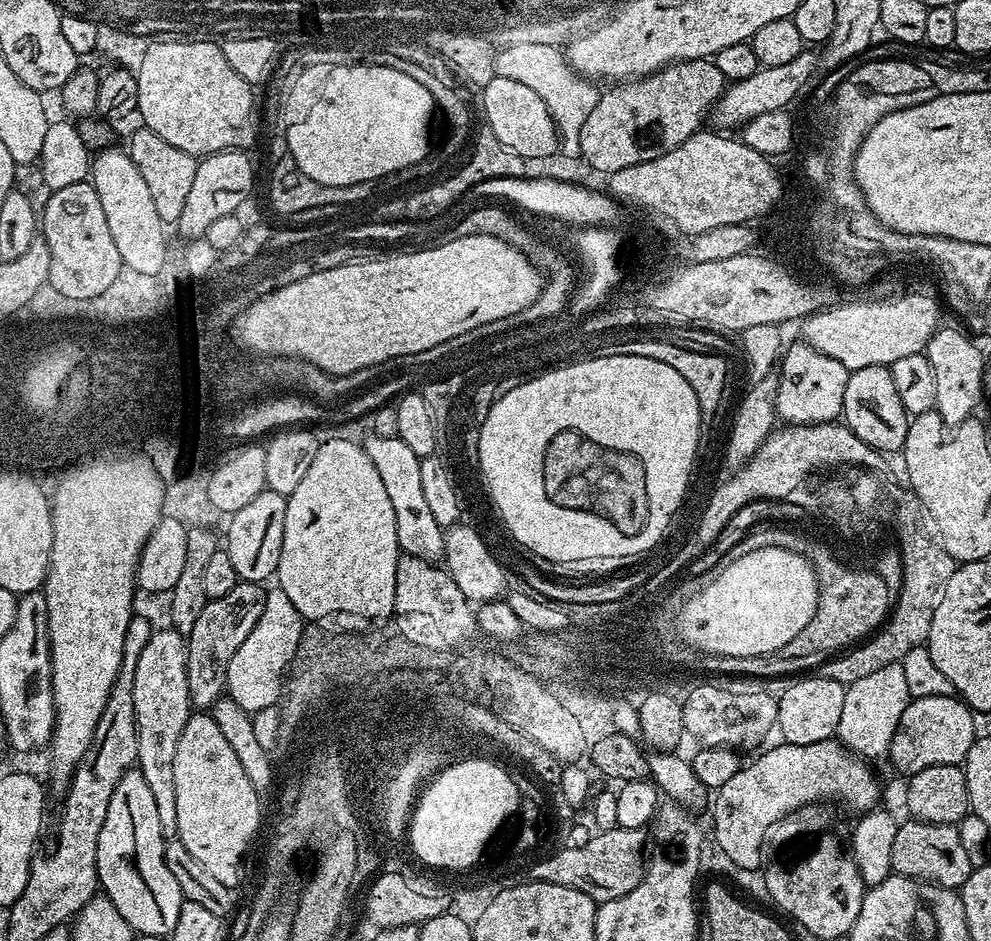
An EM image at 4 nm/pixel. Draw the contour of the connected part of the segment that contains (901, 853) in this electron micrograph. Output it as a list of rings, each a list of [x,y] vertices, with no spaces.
[[[908,818],[894,834],[894,846],[890,850],[892,870],[898,876],[911,876],[913,880],[926,880],[940,888],[958,890],[970,878],[974,865],[962,847],[959,827],[955,824],[926,824],[922,820]]]

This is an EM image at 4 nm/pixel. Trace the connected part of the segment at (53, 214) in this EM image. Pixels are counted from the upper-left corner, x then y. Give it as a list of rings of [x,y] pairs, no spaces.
[[[90,182],[62,186],[62,190],[53,192],[42,213],[42,239],[50,250],[48,282],[66,298],[84,299],[102,294],[118,278],[122,269],[118,246],[114,246],[110,225],[106,223],[106,210],[102,210],[102,202],[98,202],[96,188]]]

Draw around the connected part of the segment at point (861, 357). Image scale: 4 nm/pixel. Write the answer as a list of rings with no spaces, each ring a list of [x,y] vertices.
[[[908,294],[894,300],[838,302],[801,321],[801,339],[820,353],[842,362],[849,371],[864,366],[892,365],[905,355],[924,352],[941,325],[939,299]]]

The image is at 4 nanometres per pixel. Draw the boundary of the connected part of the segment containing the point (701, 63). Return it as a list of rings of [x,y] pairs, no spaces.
[[[711,59],[677,60],[648,76],[638,80],[629,80],[614,85],[610,90],[604,90],[596,106],[585,121],[580,132],[582,157],[597,169],[612,174],[626,166],[638,166],[642,162],[650,162],[654,158],[662,158],[674,146],[682,146],[686,138],[701,131],[700,119],[711,113],[715,103],[720,99],[726,87],[726,79],[718,66]]]

